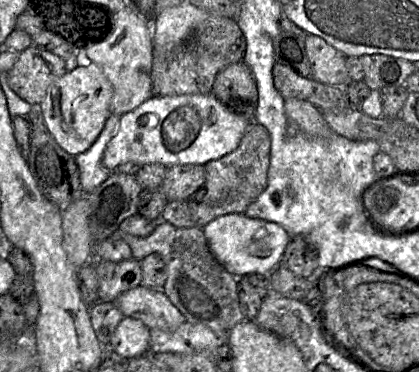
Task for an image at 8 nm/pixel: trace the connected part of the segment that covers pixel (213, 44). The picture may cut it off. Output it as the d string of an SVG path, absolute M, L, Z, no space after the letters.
M211 16L174 50L156 50L153 46L152 95L174 97L211 94L216 76L227 66L242 62L245 52L246 38L236 20Z

